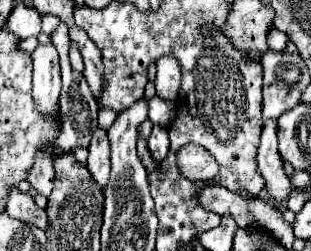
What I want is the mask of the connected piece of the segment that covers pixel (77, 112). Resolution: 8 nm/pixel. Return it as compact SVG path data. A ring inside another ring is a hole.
M59 23L59 27L51 33L51 43L55 45L55 49L59 51L61 57L61 75L63 75L63 89L61 89L61 111L65 113L63 119L63 131L61 131L61 139L57 139L57 147L61 147L63 153L73 153L77 147L87 147L89 139L91 139L91 131L97 129L97 103L95 97L89 89L87 79L81 73L73 73L71 65L69 65L69 45L71 39L67 35L69 27L65 23Z

